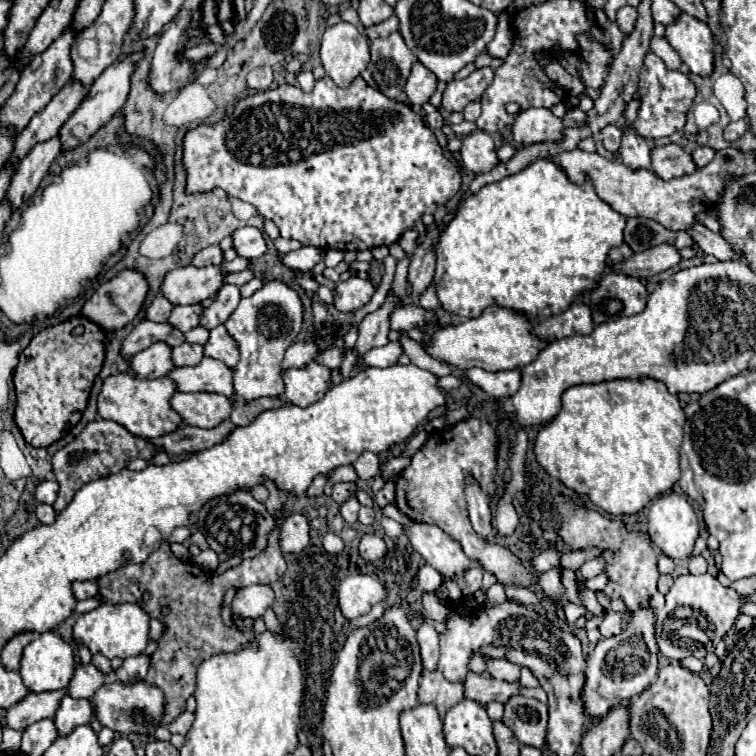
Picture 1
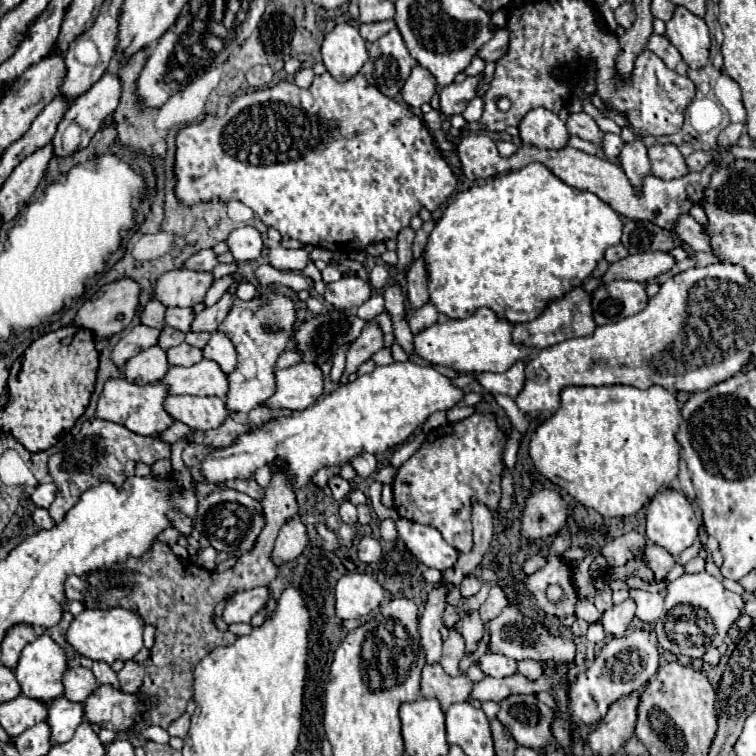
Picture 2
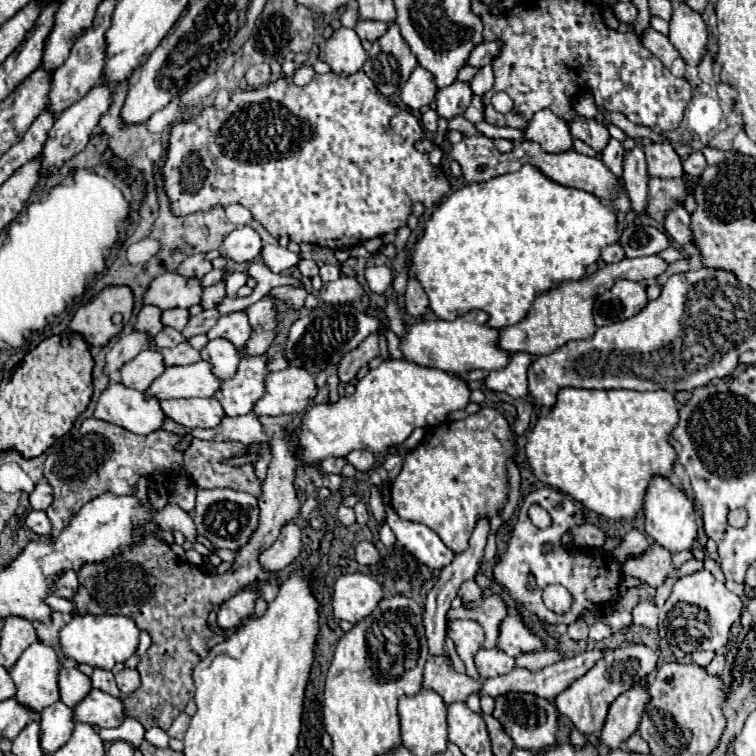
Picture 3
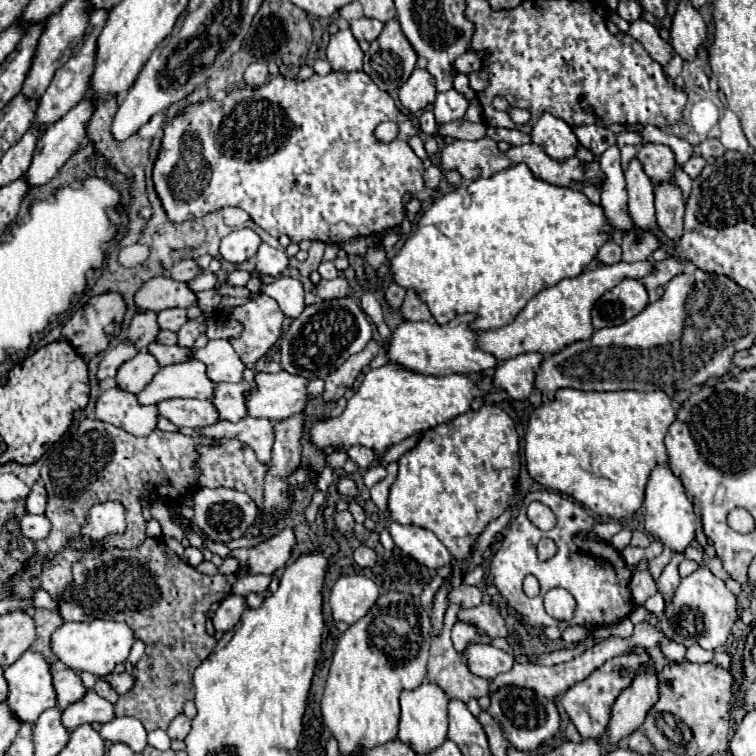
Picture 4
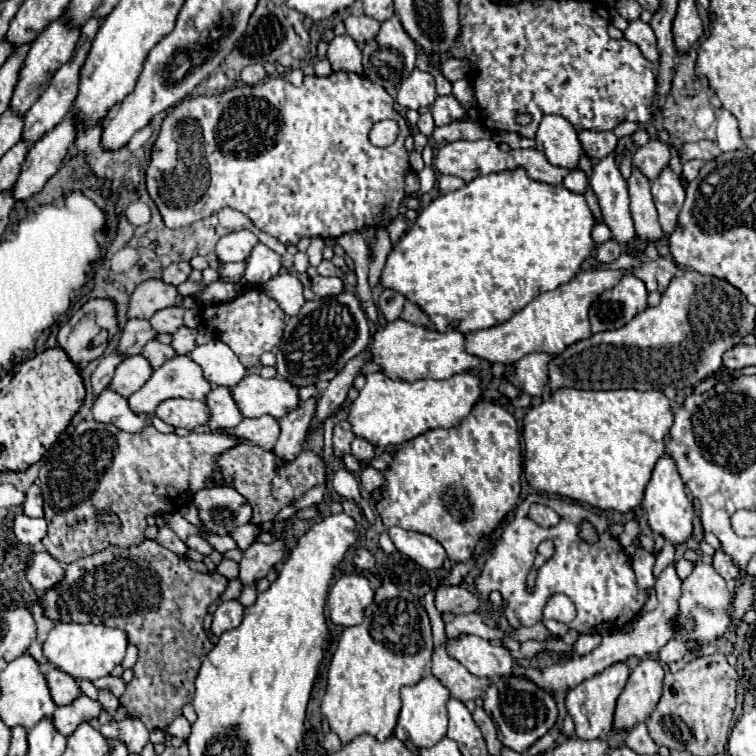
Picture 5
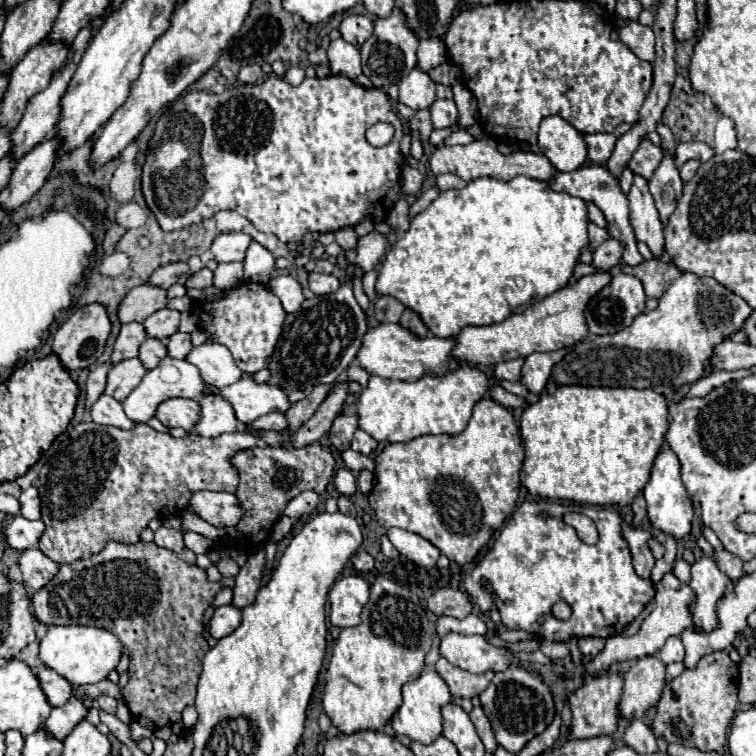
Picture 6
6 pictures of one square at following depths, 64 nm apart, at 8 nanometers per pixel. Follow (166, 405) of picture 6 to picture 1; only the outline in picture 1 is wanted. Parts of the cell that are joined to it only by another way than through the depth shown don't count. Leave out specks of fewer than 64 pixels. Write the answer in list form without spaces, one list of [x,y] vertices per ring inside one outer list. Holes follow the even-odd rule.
[[[176,392],[170,400],[170,406],[174,408],[174,412],[182,416],[186,424],[198,428],[216,428],[230,416],[232,410],[232,404],[226,396],[208,392],[198,394]]]

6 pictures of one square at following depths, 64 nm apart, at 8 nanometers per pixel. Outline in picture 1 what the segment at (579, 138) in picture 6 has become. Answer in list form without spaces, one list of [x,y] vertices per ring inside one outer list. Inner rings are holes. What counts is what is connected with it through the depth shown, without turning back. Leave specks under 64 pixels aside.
[[[528,108],[518,114],[512,126],[514,142],[532,146],[540,142],[560,142],[564,138],[564,124],[548,108]]]

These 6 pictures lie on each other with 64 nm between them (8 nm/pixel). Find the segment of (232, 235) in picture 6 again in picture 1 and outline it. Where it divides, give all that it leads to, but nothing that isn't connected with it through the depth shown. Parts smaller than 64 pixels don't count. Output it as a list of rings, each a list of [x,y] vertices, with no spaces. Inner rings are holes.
[[[244,226],[238,228],[234,234],[234,250],[240,258],[260,258],[266,252],[266,242],[262,238],[262,232],[254,226]]]

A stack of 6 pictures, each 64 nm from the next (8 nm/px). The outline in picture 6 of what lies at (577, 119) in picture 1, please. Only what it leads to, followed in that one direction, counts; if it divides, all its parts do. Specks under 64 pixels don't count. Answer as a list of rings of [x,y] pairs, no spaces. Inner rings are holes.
[[[592,134],[592,136],[584,136],[586,146],[588,146],[588,158],[594,164],[604,164],[616,144],[616,136],[614,134]]]

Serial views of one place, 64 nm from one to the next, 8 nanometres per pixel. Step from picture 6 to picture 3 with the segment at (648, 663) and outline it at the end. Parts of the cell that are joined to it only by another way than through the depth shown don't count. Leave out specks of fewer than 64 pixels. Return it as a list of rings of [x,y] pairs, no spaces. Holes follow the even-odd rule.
[[[634,684],[628,692],[618,696],[608,710],[606,724],[600,732],[600,744],[608,748],[618,748],[624,740],[628,740],[642,720],[642,714],[646,710],[646,704],[650,702],[648,686]]]

